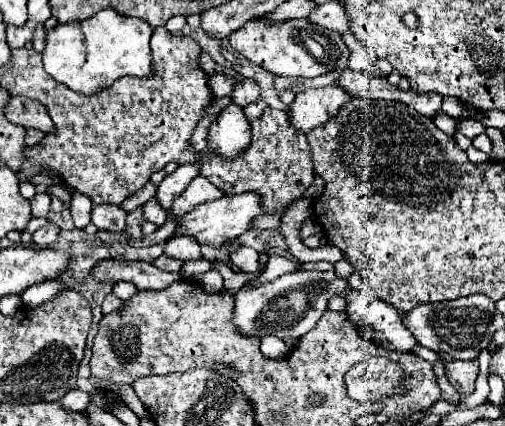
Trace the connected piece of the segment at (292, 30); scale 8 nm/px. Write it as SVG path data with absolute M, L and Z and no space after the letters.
M265 17L247 21L241 29L229 37L231 47L247 57L251 63L263 67L273 75L295 75L295 77L317 77L333 69L347 69L349 49L339 33L321 29L309 19L291 19L273 23Z

